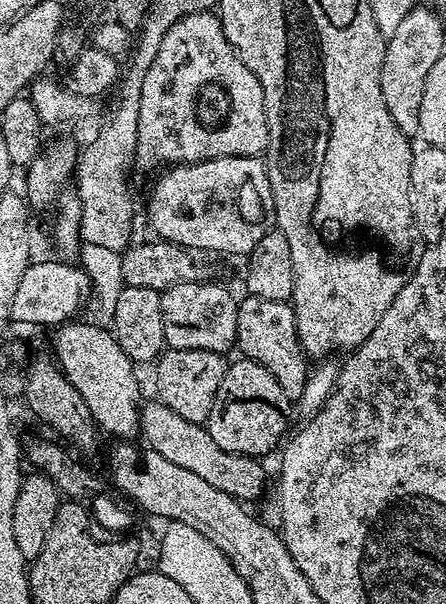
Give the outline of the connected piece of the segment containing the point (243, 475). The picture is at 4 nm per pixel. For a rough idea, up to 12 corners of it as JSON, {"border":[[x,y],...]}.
{"border":[[152,398],[139,435],[151,451],[238,501],[264,492],[257,457],[222,450],[205,425]]}

